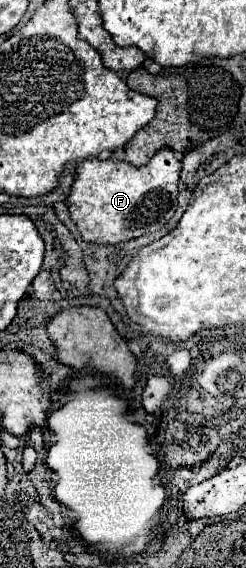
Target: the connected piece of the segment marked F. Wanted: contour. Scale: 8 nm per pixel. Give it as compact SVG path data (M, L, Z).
M171 148L159 150L145 166L131 166L121 160L83 160L77 166L77 178L71 186L71 196L67 200L69 214L77 224L85 242L95 244L121 244L143 234L161 230L177 210L177 194L179 194L179 174L181 174L181 160L175 156Z

